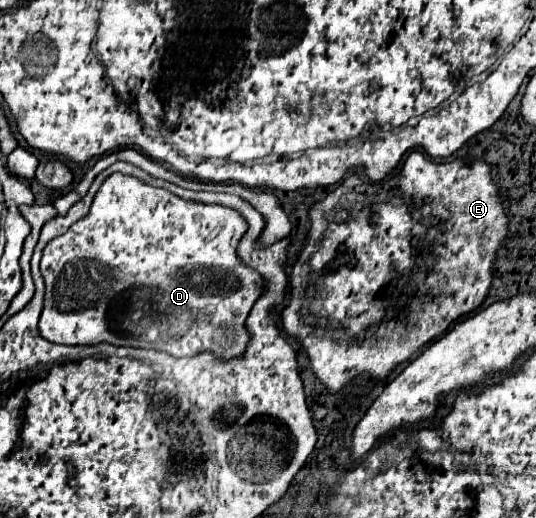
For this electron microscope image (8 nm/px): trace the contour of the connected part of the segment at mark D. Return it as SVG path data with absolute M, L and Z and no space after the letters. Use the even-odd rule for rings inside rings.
M109 176L99 188L89 214L65 234L53 238L43 250L41 274L47 290L39 320L41 336L57 344L109 342L115 346L153 348L171 356L195 356L205 350L221 358L243 354L247 346L245 318L265 284L255 270L237 260L235 248L245 230L247 222L231 208L189 202L133 176ZM121 246L131 246L133 256Z

